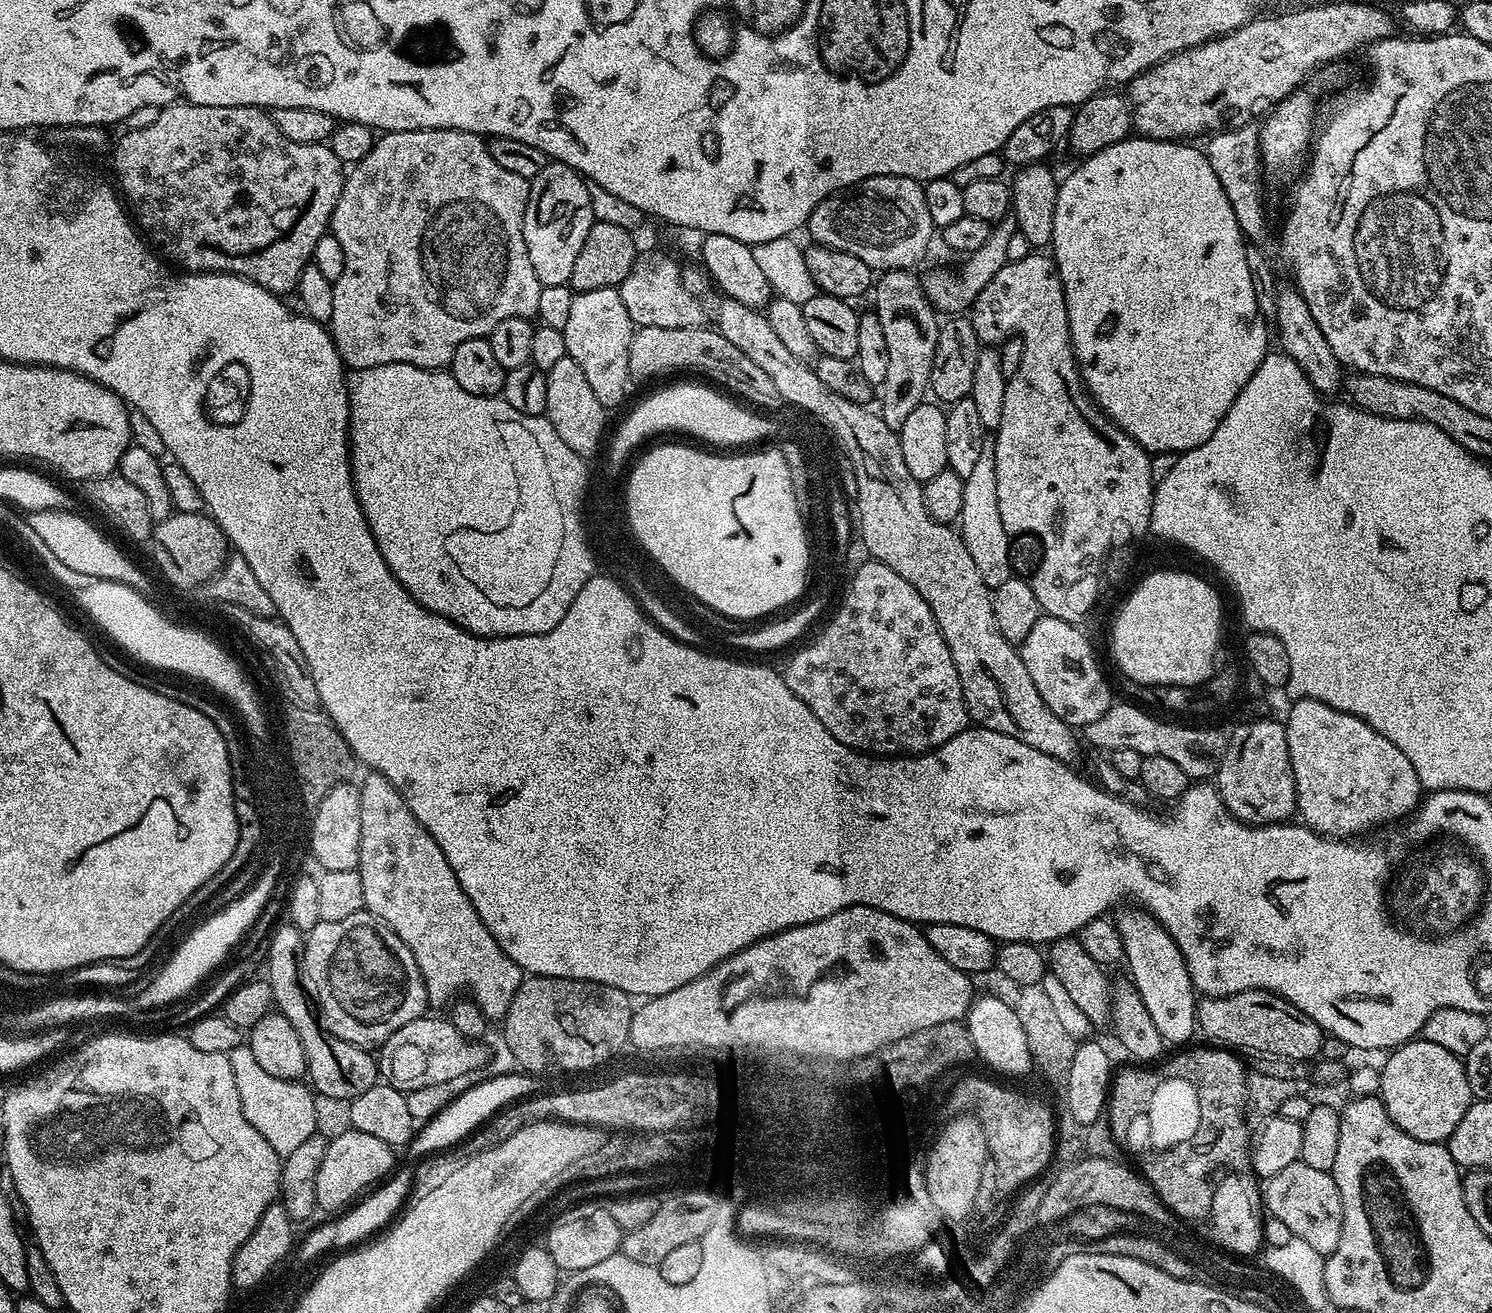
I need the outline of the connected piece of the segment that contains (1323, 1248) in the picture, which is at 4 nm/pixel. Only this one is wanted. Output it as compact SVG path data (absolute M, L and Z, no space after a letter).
M1295 1160L1286 1166L1286 1170L1274 1174L1267 1180L1262 1188L1262 1199L1268 1216L1280 1219L1292 1231L1295 1239L1314 1246L1314 1250L1318 1250L1320 1256L1327 1258L1338 1246L1338 1240L1342 1238L1342 1198L1338 1194L1338 1186L1331 1172L1313 1170L1306 1163Z

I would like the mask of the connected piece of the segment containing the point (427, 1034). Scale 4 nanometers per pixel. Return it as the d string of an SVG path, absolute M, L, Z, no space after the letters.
M425 1014L414 1022L396 1030L379 1047L377 1067L379 1075L395 1088L409 1093L423 1086L434 1086L447 1079L473 1075L488 1060L484 1044L468 1041L449 1019Z

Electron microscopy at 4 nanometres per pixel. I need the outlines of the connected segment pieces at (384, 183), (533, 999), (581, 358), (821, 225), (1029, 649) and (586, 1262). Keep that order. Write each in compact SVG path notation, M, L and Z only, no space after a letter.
M424 128L413 132L385 132L373 143L370 154L351 165L344 177L342 194L334 206L330 235L342 242L342 254L346 254L346 267L342 278L332 281L334 290L334 314L330 321L332 341L338 354L349 369L369 368L383 364L409 364L419 368L444 370L454 358L454 350L470 338L488 337L505 318L532 320L538 310L538 294L542 287L534 266L530 266L530 254L524 241L524 211L528 205L526 178L518 178L494 162L485 137L457 128Z
M529 975L521 979L514 1002L504 1015L504 1040L525 1073L543 1074L547 1068L580 1072L606 1063L626 1044L633 1011L634 1004L628 993L614 986Z
M603 288L602 290L586 290L574 295L574 302L570 306L570 318L564 327L566 338L566 350L568 356L578 362L582 374L590 381L590 387L598 402L602 402L605 410L612 410L619 406L629 395L630 385L630 338L634 331L634 325L630 314L626 314L626 305L622 302L622 294L619 288Z
M871 176L861 184L853 184L834 196L828 196L812 211L806 232L813 236L817 245L837 248L846 254L854 254L873 270L915 269L915 264L928 252L934 226L930 222L930 210L926 210L924 184L901 176Z
M1041 615L1018 648L1034 687L1042 694L1042 702L1046 702L1062 722L1071 724L1076 730L1083 730L1090 722L1098 722L1114 703L1112 692L1100 673L1100 664L1080 630L1062 618Z
M581 1202L557 1215L547 1227L547 1238L550 1258L554 1258L561 1273L567 1274L607 1265L620 1252L622 1233L607 1206L600 1202Z

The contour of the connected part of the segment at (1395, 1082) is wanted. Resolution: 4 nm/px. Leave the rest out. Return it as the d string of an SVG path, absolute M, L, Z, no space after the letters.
M1413 1038L1391 1049L1387 1056L1388 1061L1380 1068L1378 1093L1386 1114L1410 1138L1435 1144L1447 1142L1474 1099L1463 1059L1423 1038Z

